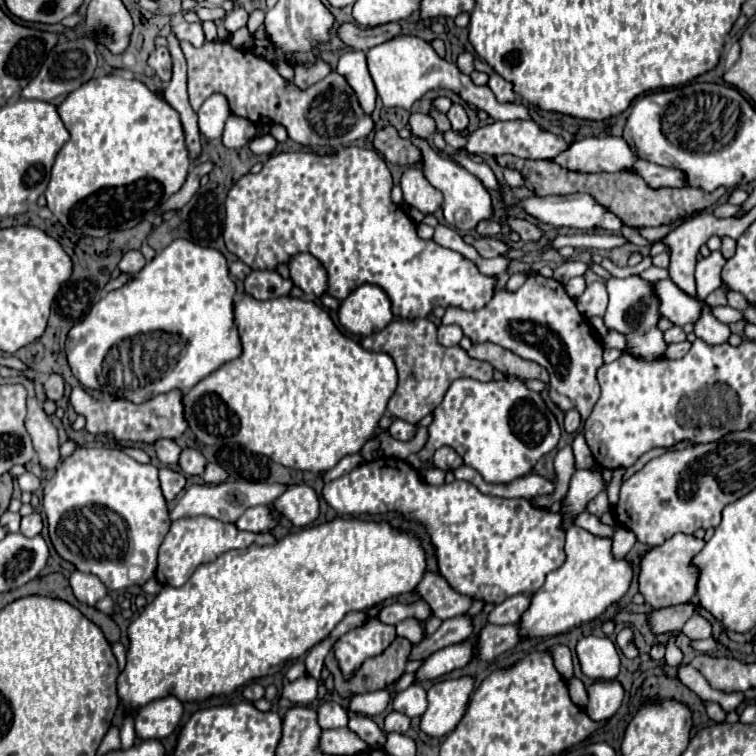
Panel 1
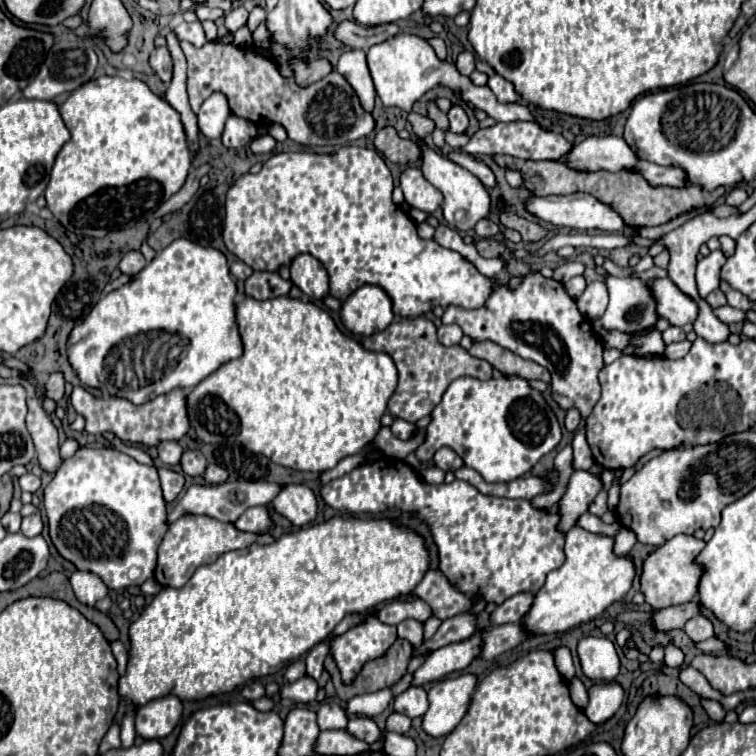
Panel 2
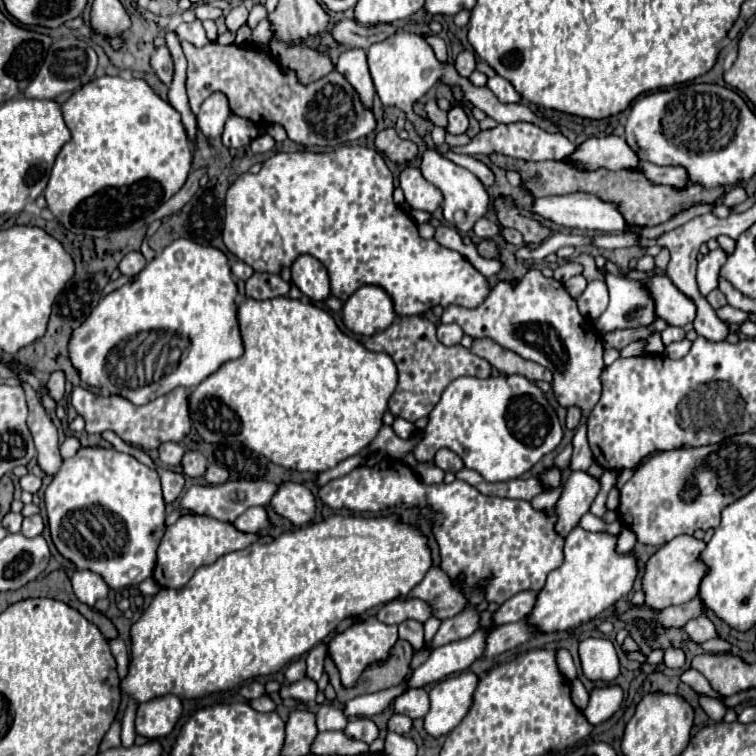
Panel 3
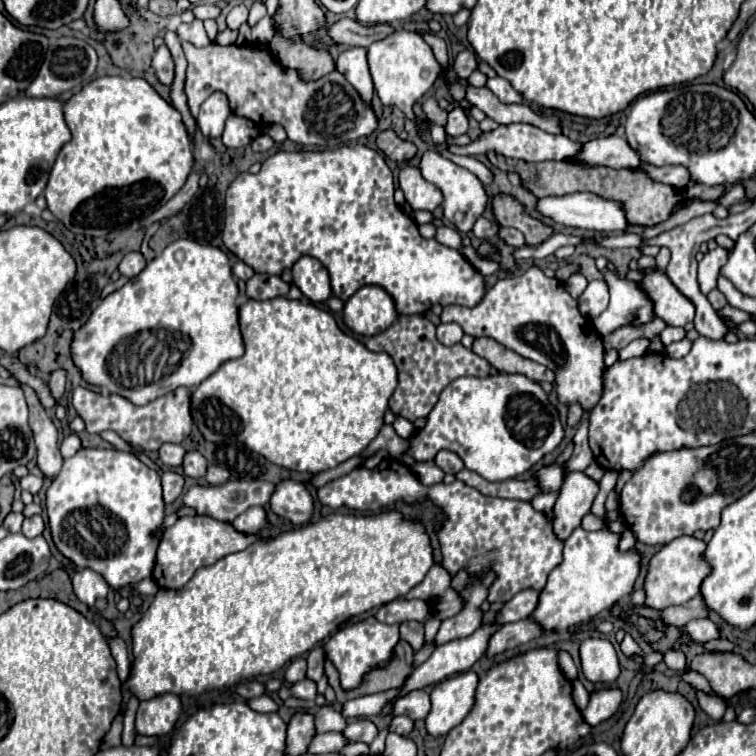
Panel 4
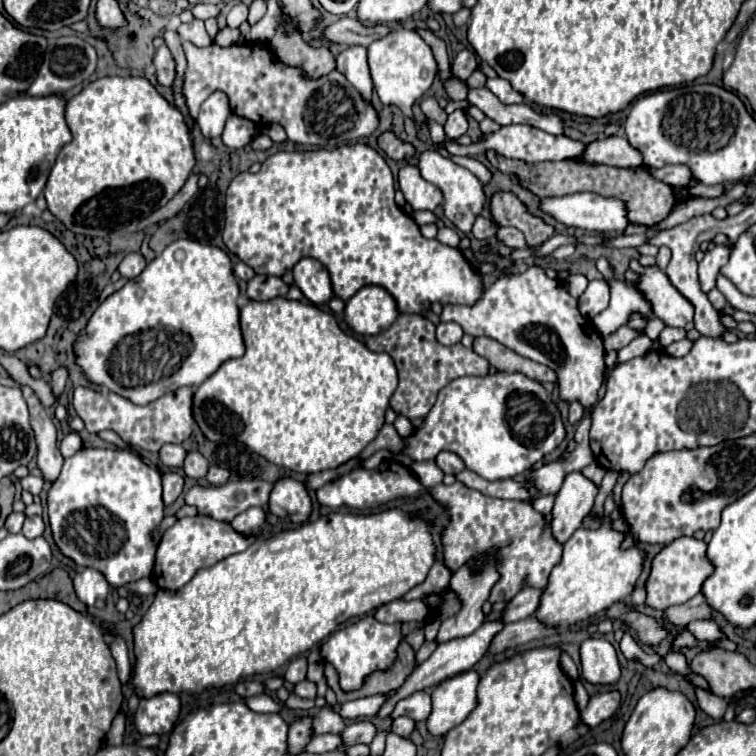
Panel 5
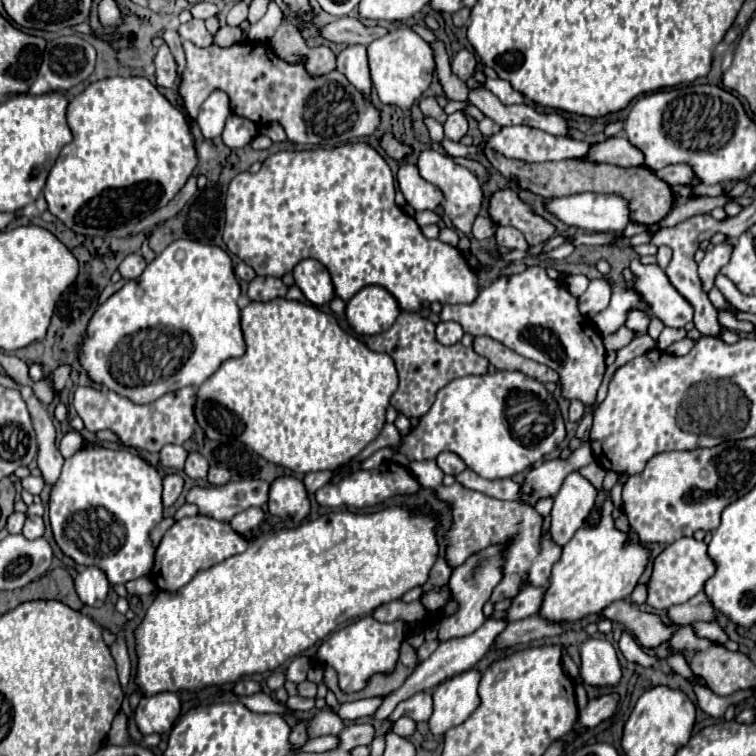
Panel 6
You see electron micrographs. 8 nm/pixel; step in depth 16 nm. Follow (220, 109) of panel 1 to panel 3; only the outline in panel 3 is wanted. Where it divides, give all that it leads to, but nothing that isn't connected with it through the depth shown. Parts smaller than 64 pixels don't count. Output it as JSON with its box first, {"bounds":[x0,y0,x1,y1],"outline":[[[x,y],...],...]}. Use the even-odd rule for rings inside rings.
{"bounds":[198,92,230,138],"outline":[[[214,92],[200,106],[198,128],[206,138],[220,138],[228,116],[230,116],[230,108],[226,96],[222,92]]]}

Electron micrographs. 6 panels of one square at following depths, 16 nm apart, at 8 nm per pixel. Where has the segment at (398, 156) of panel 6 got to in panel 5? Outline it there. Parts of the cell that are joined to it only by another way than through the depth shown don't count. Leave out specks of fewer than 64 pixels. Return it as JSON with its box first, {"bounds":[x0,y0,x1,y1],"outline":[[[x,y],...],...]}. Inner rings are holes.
{"bounds":[378,132,414,162],"outline":[[[382,132],[378,136],[378,146],[386,152],[388,158],[402,162],[410,156],[414,156],[414,152],[410,152],[410,142],[402,142],[394,132]]]}

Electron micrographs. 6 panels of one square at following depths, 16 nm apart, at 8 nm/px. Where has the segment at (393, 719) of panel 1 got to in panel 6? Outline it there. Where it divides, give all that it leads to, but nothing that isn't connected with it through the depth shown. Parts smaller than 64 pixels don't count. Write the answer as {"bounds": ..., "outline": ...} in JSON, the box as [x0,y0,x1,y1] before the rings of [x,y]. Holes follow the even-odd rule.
{"bounds":[392,716,416,738],"outline":[[[406,716],[398,718],[398,720],[392,724],[392,732],[398,734],[398,736],[402,736],[402,738],[410,738],[414,730],[416,730],[416,722],[414,722],[412,718],[406,718]]]}

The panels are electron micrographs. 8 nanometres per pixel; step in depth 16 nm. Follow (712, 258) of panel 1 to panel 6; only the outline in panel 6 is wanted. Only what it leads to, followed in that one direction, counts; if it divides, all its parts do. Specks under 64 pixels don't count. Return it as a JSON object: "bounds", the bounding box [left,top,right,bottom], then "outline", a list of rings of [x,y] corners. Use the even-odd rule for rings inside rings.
{"bounds":[698,242,734,292],"outline":[[[732,242],[718,244],[712,250],[708,250],[706,256],[704,256],[704,260],[698,264],[698,276],[700,276],[700,282],[702,282],[704,292],[710,292],[710,288],[714,288],[716,274],[720,272],[720,268],[724,264],[728,264],[730,254],[732,254],[732,248],[734,248]]]}

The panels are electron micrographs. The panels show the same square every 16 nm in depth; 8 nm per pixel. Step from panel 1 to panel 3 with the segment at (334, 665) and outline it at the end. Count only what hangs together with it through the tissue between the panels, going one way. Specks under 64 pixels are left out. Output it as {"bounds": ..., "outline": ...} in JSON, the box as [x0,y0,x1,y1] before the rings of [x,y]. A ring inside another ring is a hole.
{"bounds":[324,640,414,702],"outline":[[[398,640],[398,642],[392,646],[388,658],[382,660],[382,662],[370,664],[370,666],[362,672],[362,676],[358,678],[356,686],[350,686],[350,688],[342,686],[338,668],[336,668],[336,664],[332,662],[330,656],[326,658],[324,668],[326,668],[326,672],[328,672],[328,676],[330,676],[330,682],[332,682],[334,690],[336,690],[336,694],[338,694],[338,700],[340,700],[340,702],[348,702],[348,700],[352,700],[352,698],[356,698],[356,696],[370,694],[370,692],[378,692],[378,690],[392,688],[392,686],[400,684],[402,678],[410,672],[408,666],[410,666],[412,656],[414,656],[414,648],[410,646],[410,642]]]}

